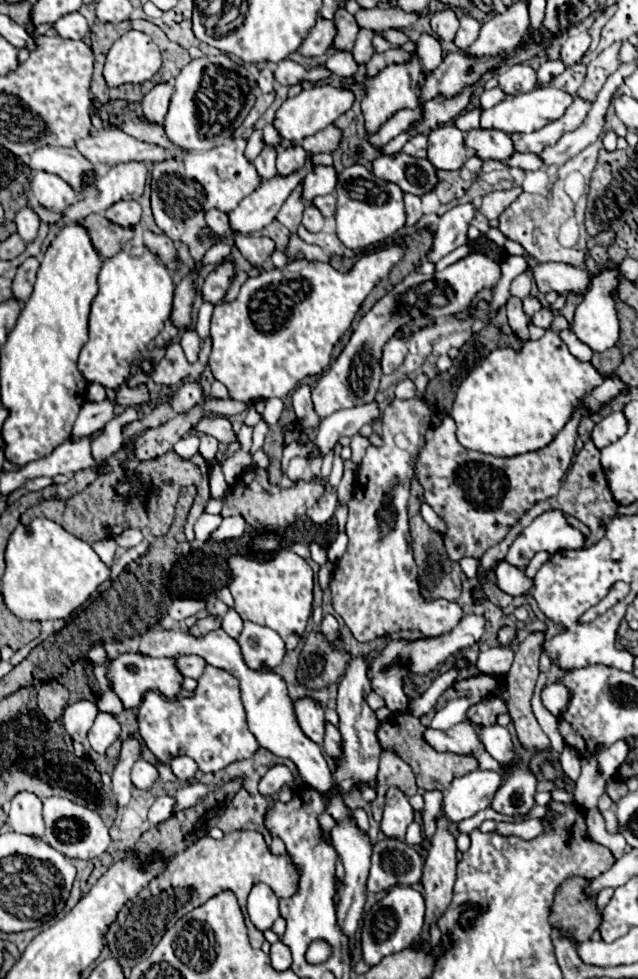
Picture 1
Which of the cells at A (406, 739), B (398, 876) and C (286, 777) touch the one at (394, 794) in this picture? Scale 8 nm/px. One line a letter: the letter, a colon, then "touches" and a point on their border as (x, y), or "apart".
A: apart
B: touches (393, 837)
C: apart

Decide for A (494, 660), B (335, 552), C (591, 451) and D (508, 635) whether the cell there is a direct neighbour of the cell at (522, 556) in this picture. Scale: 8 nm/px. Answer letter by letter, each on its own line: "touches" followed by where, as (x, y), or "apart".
A: apart
B: apart
C: touches (547, 511)
D: apart

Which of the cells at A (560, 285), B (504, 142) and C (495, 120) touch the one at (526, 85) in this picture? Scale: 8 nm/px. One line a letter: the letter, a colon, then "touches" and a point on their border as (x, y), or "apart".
A: apart
B: apart
C: touches (522, 92)

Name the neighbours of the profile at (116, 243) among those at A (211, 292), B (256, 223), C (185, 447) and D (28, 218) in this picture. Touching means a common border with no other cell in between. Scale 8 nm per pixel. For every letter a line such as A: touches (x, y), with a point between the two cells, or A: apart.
A: apart
B: apart
C: apart
D: apart

